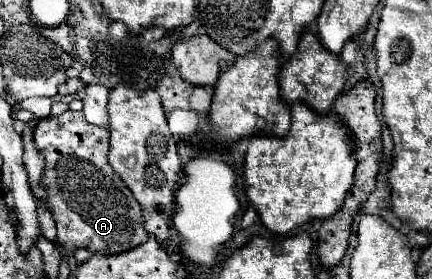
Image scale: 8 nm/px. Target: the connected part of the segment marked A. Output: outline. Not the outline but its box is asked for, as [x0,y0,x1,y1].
[33,110,147,262]

